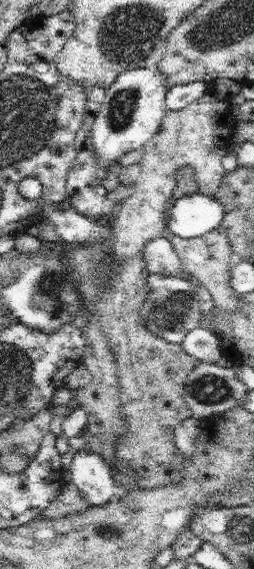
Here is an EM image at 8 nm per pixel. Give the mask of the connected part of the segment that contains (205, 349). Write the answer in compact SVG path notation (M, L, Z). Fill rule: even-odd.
M201 326L189 331L181 342L184 351L202 362L215 364L221 359L221 339Z

